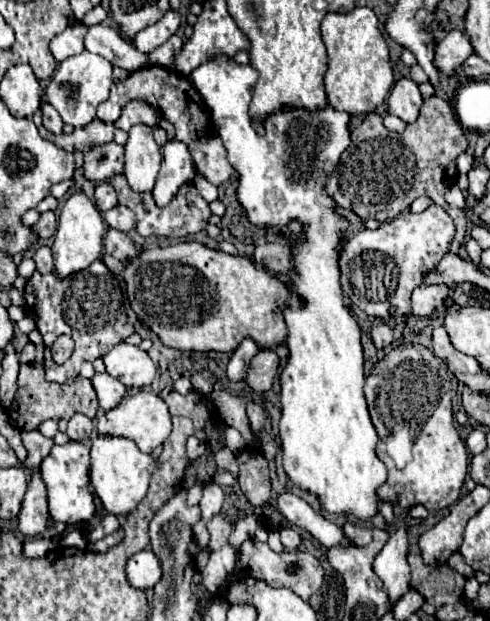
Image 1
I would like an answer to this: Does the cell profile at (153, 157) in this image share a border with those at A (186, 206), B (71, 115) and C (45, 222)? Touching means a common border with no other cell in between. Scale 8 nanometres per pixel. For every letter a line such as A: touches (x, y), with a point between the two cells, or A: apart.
A: touches (131, 187)
B: apart
C: apart

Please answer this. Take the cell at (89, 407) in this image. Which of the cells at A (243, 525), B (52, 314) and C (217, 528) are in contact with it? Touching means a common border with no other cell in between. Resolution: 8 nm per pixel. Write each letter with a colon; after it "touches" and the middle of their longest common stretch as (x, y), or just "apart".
A: apart
B: touches (54, 381)
C: apart

